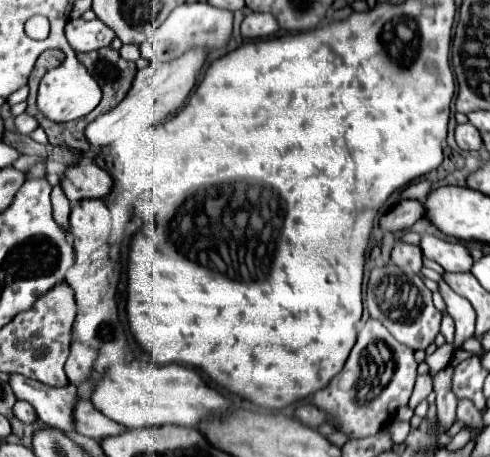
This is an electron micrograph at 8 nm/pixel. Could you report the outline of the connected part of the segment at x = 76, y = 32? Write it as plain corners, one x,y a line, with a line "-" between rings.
80,17
80,19
68,21
68,25
66,25
66,39
74,51
84,53
84,51
108,47
114,37
116,37
114,31
110,27
106,27
100,19
84,21

